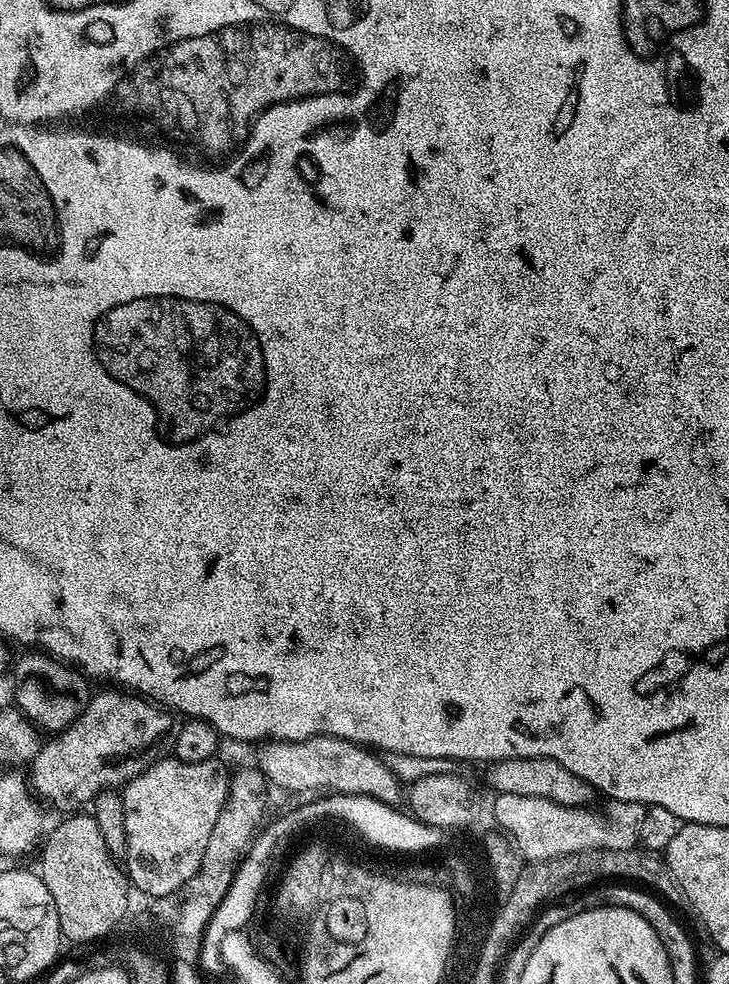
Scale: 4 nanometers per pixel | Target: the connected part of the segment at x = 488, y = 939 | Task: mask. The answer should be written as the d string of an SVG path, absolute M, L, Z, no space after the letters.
M643 846L626 850L598 848L594 852L580 852L577 856L560 856L557 860L533 863L523 869L514 890L492 918L492 923L488 927L484 943L480 948L484 954L484 960L496 960L496 956L500 956L500 952L511 952L512 945L520 939L525 929L533 923L537 913L545 907L544 896L548 896L548 892L552 892L552 888L556 888L556 884L560 884L560 880L564 880L564 876L572 876L572 872L576 872L576 868L580 868L580 872L624 872L624 882L639 882L641 885L655 890L664 898L668 898L668 895L672 893L681 893L681 887L674 878L673 872L668 870L663 855L659 851L647 852Z

